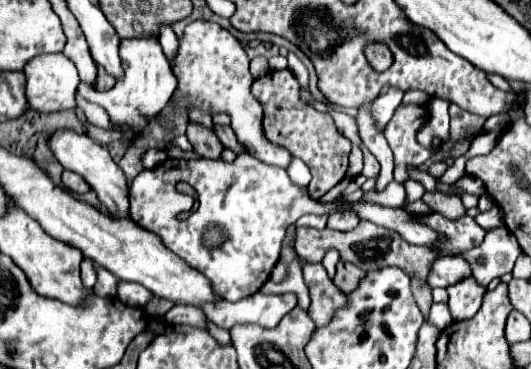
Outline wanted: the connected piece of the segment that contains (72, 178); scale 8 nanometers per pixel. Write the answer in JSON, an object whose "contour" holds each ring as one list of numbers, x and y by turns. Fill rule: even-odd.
{"contour":[[63,170,61,184,63,184,63,188,67,188,73,194,85,194,85,192,89,192,89,184,79,174,69,172,69,170]]}

